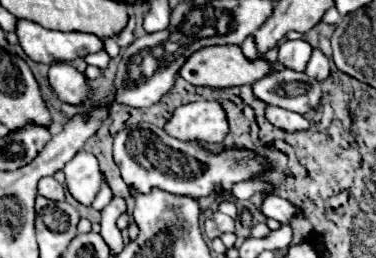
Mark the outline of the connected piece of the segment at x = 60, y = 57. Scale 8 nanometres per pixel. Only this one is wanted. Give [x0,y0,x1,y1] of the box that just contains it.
[17,20,105,64]

